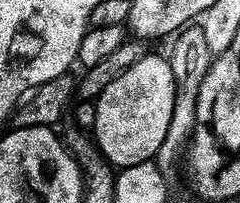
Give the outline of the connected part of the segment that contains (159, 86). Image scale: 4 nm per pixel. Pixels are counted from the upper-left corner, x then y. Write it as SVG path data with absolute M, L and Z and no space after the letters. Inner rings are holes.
M148 53L131 68L108 83L96 97L96 123L92 137L99 154L111 166L121 169L155 158L170 125L175 105L175 77L167 56Z

